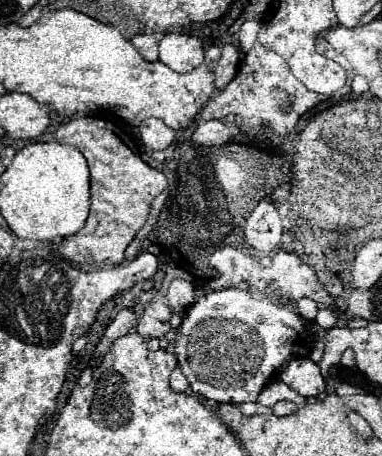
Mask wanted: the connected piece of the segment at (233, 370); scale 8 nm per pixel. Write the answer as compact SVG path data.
M229 287L221 291L205 291L189 307L175 339L175 353L179 357L179 367L191 381L193 391L203 399L215 403L245 403L255 401L259 391L271 381L273 375L279 373L279 367L291 361L291 345L304 346L308 340L305 323L294 307L269 297L253 297L241 287Z

